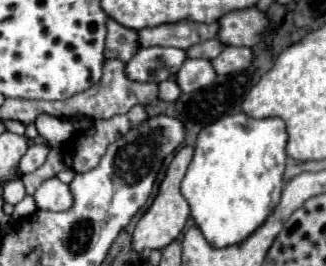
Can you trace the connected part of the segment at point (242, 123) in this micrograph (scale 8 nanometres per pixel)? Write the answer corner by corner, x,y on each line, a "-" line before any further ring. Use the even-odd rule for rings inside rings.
243,112
223,116
197,134
193,160
181,194
203,236
215,246
235,246
253,234
279,204
285,172
287,132
281,118
255,120

